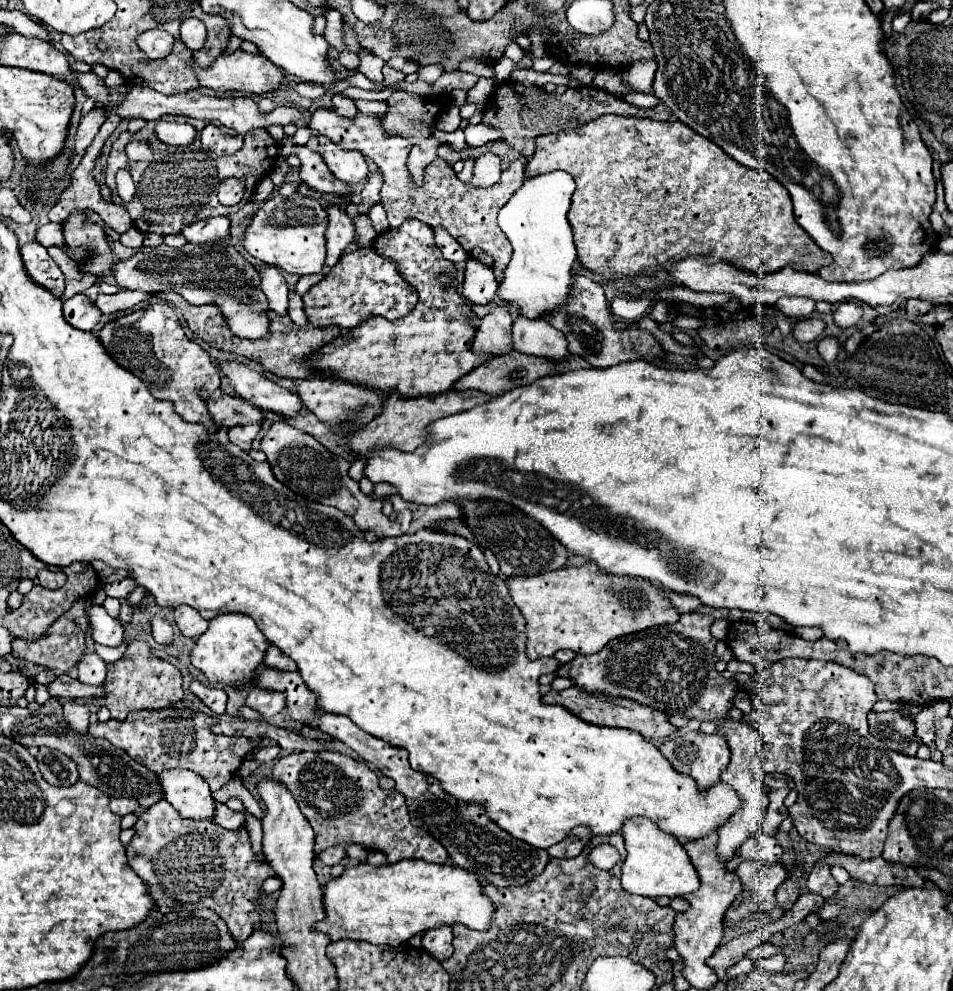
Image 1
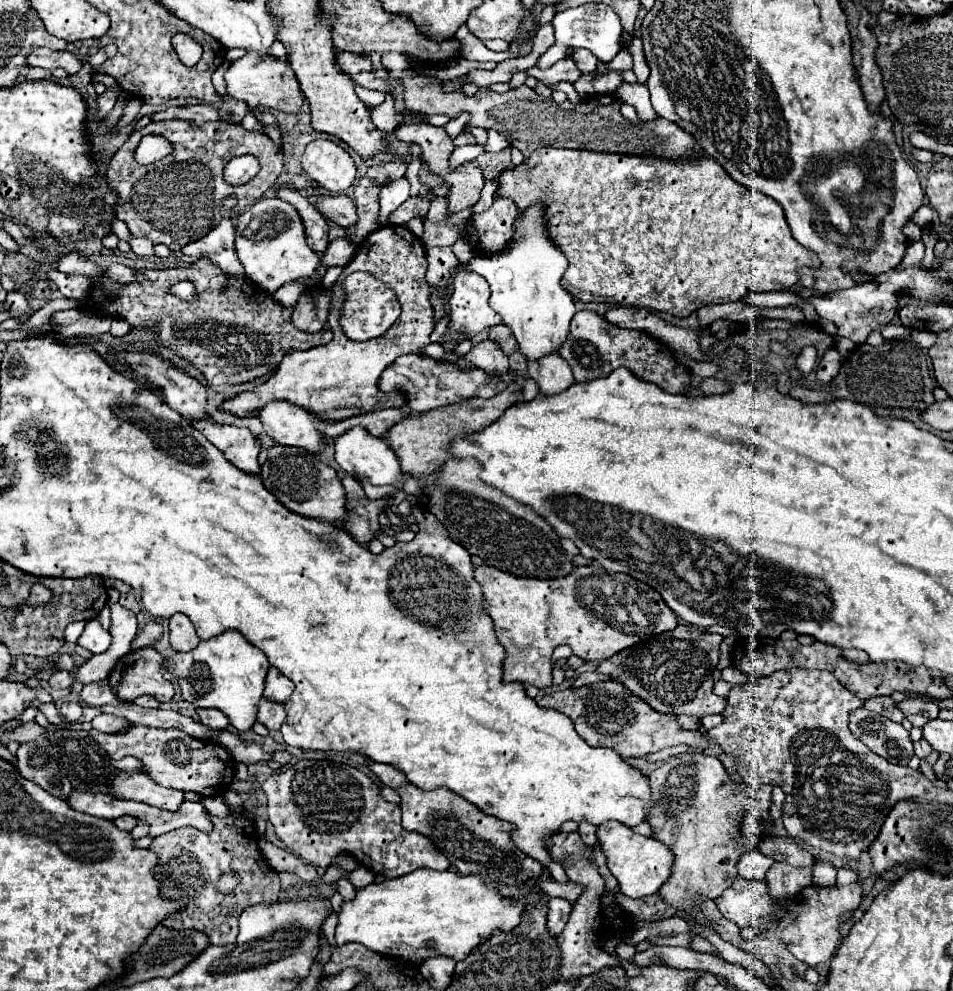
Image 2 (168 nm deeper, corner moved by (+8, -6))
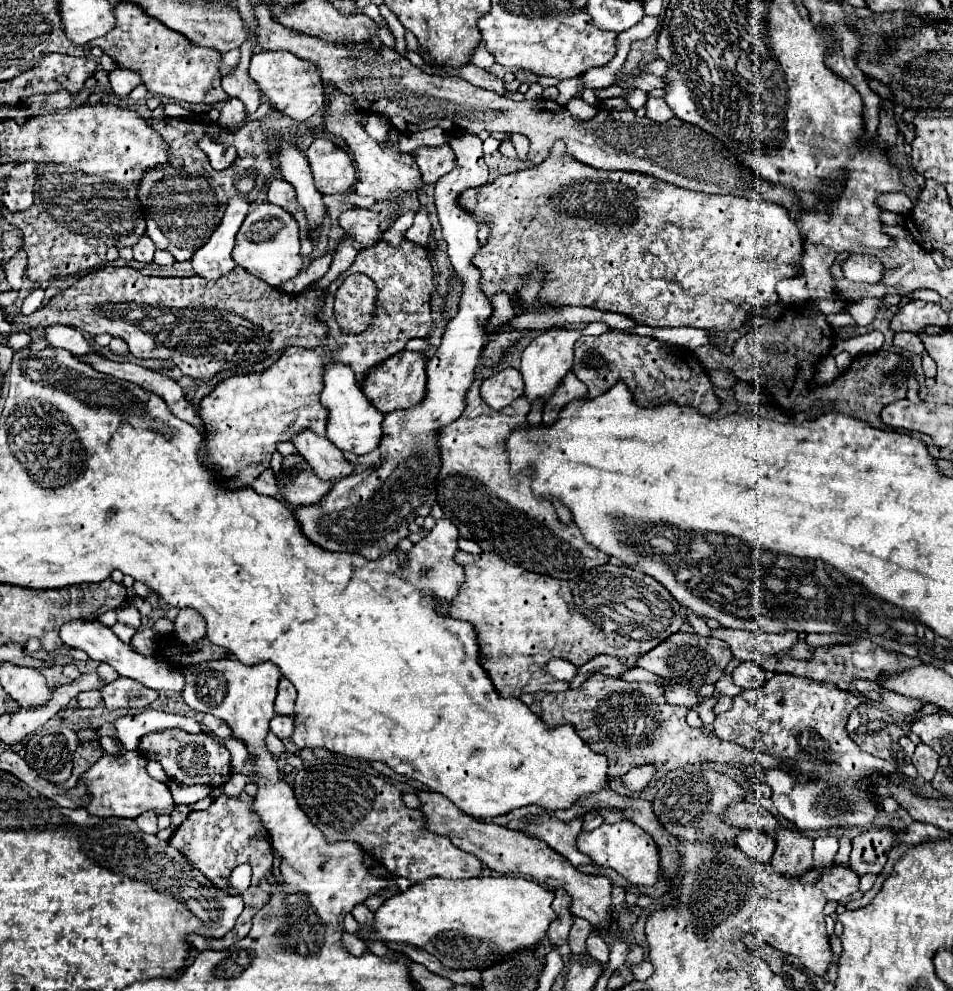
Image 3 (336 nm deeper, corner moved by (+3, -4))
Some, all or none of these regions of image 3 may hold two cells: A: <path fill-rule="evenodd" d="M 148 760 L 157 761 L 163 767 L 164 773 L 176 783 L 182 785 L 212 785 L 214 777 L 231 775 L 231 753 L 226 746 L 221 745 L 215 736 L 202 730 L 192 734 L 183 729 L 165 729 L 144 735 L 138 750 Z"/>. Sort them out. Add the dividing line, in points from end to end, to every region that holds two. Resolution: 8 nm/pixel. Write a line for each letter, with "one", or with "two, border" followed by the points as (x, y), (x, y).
A: one

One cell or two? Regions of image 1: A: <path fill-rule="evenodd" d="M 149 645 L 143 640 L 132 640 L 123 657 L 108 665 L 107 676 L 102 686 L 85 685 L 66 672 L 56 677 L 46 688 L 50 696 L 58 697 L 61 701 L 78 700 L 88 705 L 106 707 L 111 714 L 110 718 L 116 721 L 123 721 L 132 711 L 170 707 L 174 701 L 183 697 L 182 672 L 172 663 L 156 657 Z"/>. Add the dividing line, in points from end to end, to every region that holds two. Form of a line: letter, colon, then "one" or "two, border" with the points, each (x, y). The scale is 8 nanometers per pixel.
A: two, border (102, 685), (103, 696), (83, 700)

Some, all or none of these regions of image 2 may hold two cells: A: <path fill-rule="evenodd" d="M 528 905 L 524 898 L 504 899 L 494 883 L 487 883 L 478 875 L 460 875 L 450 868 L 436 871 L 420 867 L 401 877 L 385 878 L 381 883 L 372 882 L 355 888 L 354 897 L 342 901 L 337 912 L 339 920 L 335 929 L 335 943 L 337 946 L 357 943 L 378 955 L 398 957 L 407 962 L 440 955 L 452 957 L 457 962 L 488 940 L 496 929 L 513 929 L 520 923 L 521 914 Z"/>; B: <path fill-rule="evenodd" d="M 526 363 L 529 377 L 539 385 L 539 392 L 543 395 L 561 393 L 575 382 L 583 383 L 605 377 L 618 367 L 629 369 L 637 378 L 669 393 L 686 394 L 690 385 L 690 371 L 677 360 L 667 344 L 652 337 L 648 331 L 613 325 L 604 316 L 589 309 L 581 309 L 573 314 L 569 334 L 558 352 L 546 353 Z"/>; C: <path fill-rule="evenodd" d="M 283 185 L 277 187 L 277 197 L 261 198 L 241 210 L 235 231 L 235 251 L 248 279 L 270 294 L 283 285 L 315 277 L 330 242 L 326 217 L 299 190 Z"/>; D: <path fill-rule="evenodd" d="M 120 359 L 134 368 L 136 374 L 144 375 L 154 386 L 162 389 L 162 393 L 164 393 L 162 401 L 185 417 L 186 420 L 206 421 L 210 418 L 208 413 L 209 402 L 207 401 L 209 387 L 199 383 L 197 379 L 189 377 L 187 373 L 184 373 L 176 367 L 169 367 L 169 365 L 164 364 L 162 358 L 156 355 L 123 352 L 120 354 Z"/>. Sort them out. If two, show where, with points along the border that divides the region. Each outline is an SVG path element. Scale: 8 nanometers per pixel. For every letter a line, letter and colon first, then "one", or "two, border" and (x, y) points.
A: one
B: two, border (558, 351), (558, 354), (570, 366), (576, 381)
C: two, border (276, 197), (286, 200), (299, 212), (306, 242), (321, 256)
D: one

